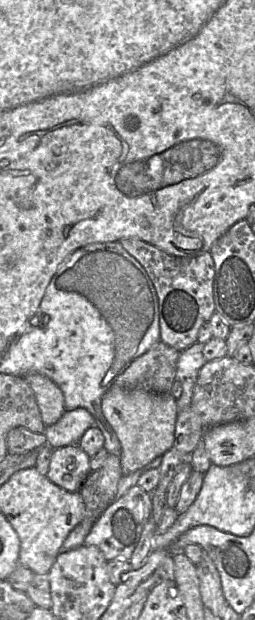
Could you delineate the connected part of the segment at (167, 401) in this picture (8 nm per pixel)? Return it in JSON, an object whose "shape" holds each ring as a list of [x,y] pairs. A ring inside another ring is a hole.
{"shape":[[[113,383],[102,397],[101,408],[121,443],[122,475],[145,467],[173,448],[178,409],[177,401],[171,393],[125,389]]]}

